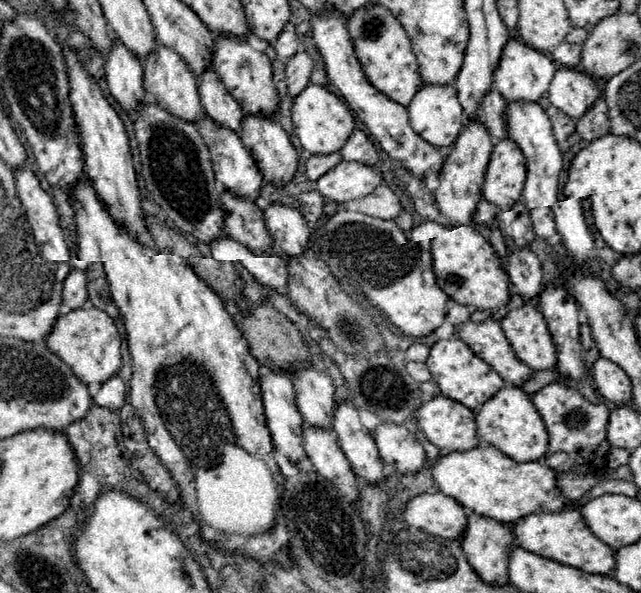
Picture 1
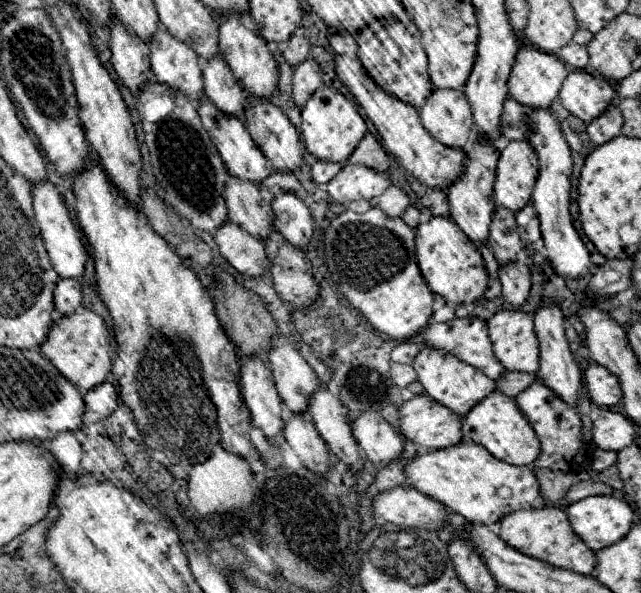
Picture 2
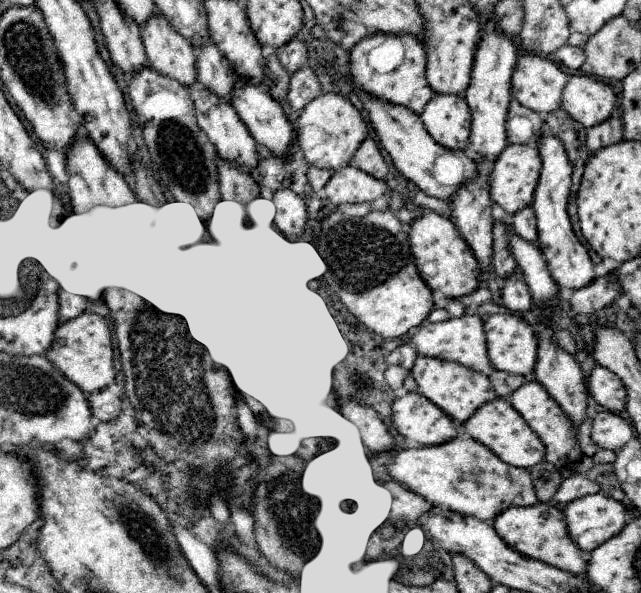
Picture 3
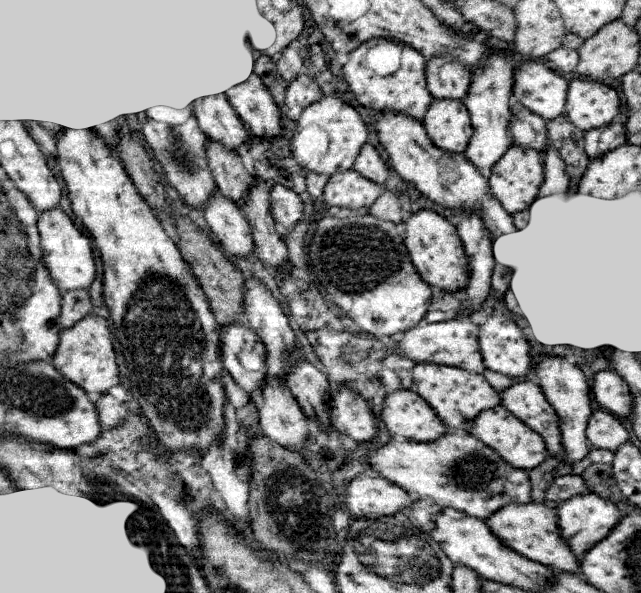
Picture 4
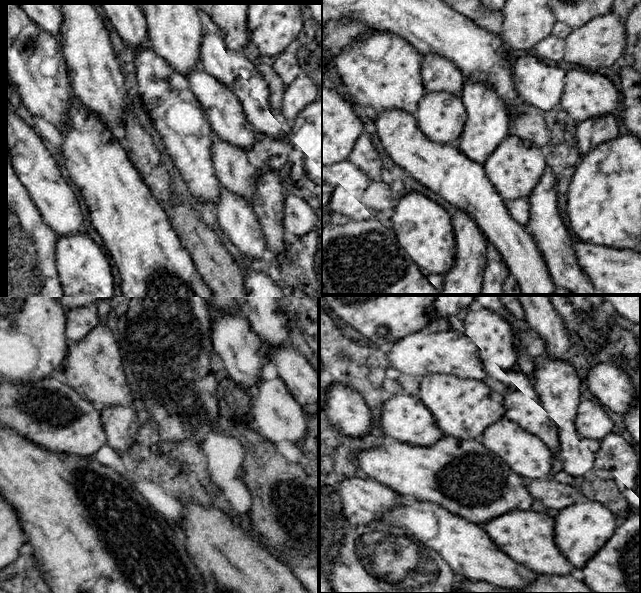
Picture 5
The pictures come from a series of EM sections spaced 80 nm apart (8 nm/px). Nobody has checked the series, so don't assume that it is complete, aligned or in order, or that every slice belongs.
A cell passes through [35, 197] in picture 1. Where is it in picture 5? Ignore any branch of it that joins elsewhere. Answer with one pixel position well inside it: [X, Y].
[85, 270]

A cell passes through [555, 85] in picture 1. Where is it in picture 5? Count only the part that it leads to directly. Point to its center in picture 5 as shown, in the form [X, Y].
[587, 95]

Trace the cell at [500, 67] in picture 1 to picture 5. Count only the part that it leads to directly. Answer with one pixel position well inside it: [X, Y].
[536, 83]

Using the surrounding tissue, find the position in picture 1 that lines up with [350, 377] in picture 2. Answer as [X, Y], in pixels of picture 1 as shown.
[361, 376]

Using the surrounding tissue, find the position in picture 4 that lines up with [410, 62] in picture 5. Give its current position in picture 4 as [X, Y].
[416, 75]

